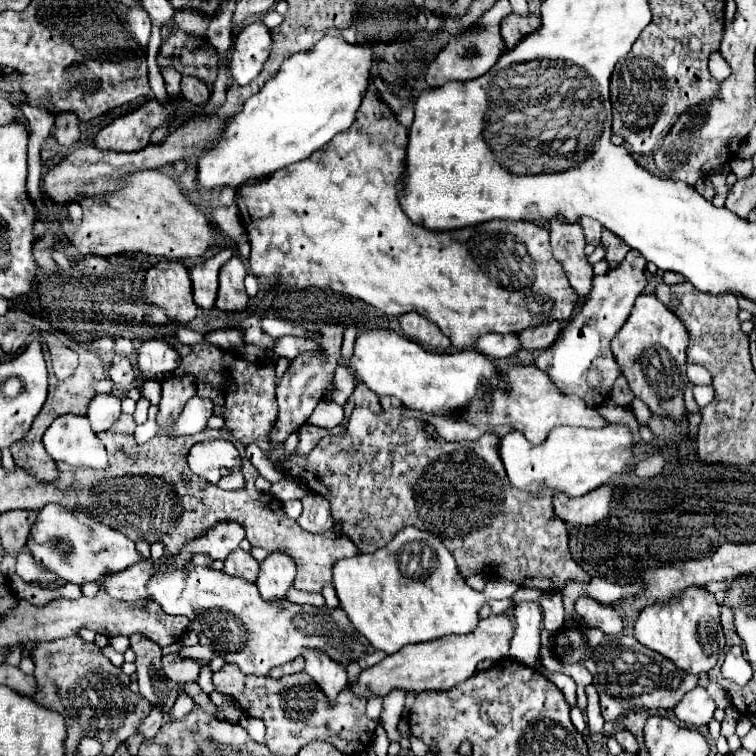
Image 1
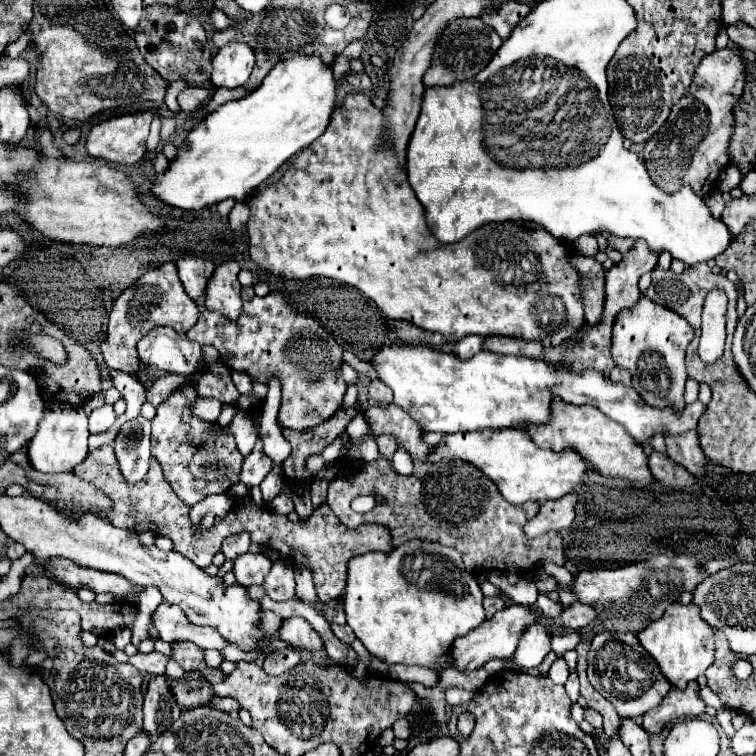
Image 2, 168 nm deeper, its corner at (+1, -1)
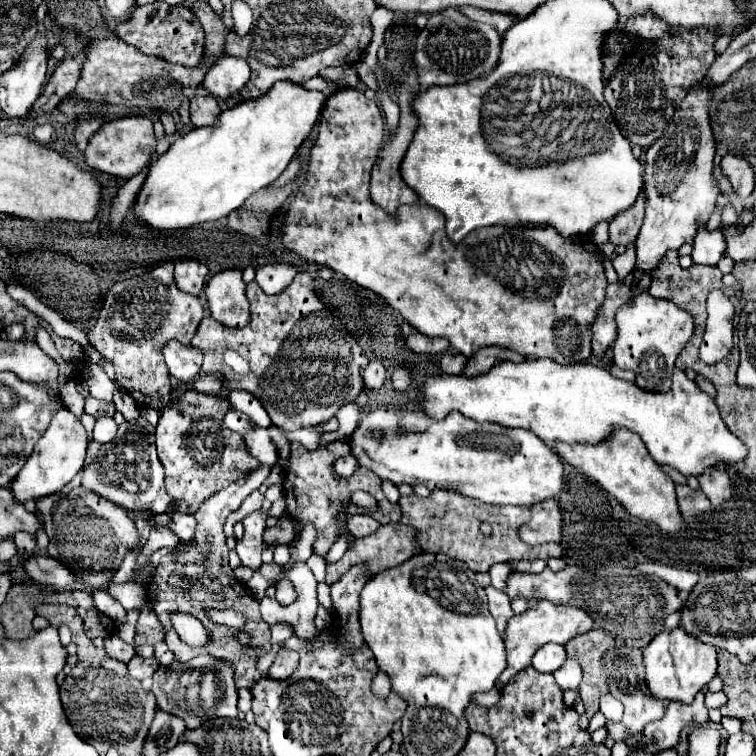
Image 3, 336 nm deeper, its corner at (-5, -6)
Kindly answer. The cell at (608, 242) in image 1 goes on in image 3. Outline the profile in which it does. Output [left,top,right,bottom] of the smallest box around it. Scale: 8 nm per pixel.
[609,194,645,246]

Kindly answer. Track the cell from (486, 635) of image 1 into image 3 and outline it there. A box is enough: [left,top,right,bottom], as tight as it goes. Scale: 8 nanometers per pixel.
[495,600,593,689]

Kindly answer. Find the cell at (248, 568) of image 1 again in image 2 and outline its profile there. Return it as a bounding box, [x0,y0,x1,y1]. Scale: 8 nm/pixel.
[235,553,271,587]

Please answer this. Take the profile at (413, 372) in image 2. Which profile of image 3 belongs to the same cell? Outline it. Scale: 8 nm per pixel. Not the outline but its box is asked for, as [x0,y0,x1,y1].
[417,360,747,476]

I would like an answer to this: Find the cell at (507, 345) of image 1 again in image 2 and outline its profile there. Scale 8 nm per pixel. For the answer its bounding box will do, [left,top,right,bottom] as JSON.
[451,335,483,359]

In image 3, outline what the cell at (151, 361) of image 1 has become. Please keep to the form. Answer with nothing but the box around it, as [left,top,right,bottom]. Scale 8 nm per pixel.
[163,340,203,382]

